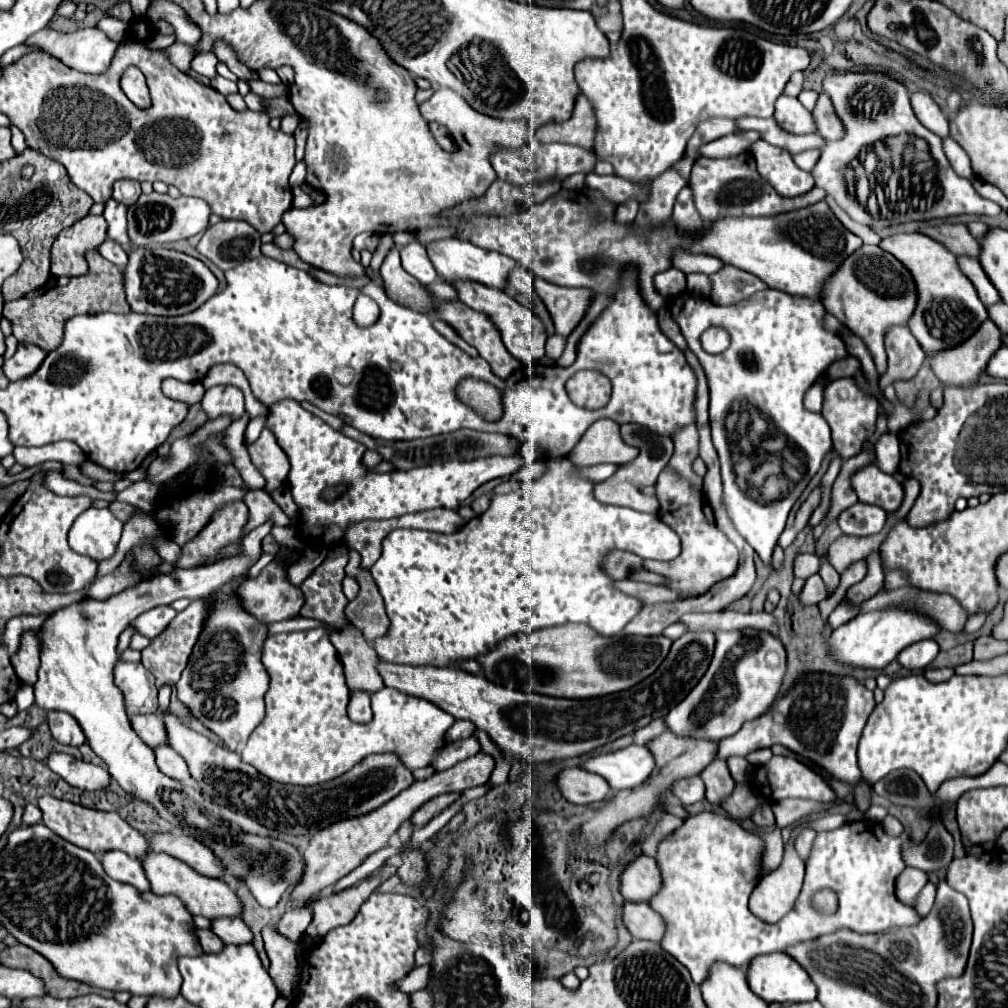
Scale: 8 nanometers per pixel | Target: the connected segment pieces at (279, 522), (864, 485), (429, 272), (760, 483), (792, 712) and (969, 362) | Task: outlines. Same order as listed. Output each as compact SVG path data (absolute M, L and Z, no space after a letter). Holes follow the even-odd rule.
M262 489L258 491L248 491L246 493L246 499L244 499L250 515L248 515L248 521L246 521L246 531L242 533L248 535L252 529L262 525L264 521L272 519L273 525L287 527L294 523L282 509L270 499L270 495Z
M876 465L862 467L862 471L856 471L850 481L862 503L878 505L888 513L896 511L904 499L902 485Z
M408 243L400 249L401 265L403 269L418 279L422 284L428 285L436 281L436 271L426 255L426 247L420 243Z
M764 289L728 307L716 305L710 299L698 299L698 295L684 291L668 301L668 309L672 319L678 323L688 347L700 359L710 385L712 443L722 463L726 511L740 535L750 543L760 559L770 563L772 549L784 531L792 505L820 469L824 455L832 449L828 423L822 415L804 409L804 393L824 374L832 361L848 357L846 345L836 333L824 329L826 309L818 299L798 295L794 297L776 289ZM714 325L724 327L732 337L730 347L718 355L706 353L700 345L700 335Z
M802 675L802 679L794 681L794 685L774 701L774 707L766 711L762 719L754 719L754 723L746 723L738 735L722 739L718 743L716 757L746 757L748 751L780 743L804 759L824 767L836 779L856 785L862 779L856 761L856 747L874 705L872 691L868 691L850 675Z
M990 319L986 323L982 323L982 327L978 327L978 331L966 339L966 343L962 343L962 347L952 347L950 351L938 351L938 355L928 355L928 365L932 367L932 371L936 373L936 377L940 379L941 385L931 392L930 399L936 410L942 407L943 390L948 385L956 385L956 387L968 387L974 383L974 379L978 379L982 375L982 371L986 369L990 357L1000 349L1002 341L1000 341L1000 329L990 323Z

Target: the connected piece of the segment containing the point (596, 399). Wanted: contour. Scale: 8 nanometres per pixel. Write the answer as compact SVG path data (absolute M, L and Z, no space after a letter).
M578 371L568 379L566 391L578 407L599 409L608 403L612 386L610 380L597 371Z

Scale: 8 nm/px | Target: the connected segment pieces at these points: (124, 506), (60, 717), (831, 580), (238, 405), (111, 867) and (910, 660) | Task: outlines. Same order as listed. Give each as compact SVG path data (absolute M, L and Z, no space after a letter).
M114 501L112 505L110 505L110 511L118 517L118 519L122 519L122 523L126 523L138 509L134 507L134 505L128 505L128 503L120 503L120 501Z
M50 711L47 713L47 718L50 731L52 731L54 739L58 739L58 743L76 745L76 747L86 743L82 729L72 715L63 711Z
M824 563L822 567L820 567L820 577L824 579L824 583L826 583L826 587L830 587L830 595L838 589L838 583L840 583L840 575L838 575L838 571L832 567L832 565L828 565L828 563Z
M216 385L210 387L202 397L202 409L208 419L218 419L228 415L232 421L238 421L244 415L244 395L238 387Z
M112 849L112 851L102 853L100 863L102 863L104 871L106 871L114 881L132 885L132 887L136 887L136 889L142 891L142 893L144 893L144 891L150 891L150 883L148 883L144 871L142 871L140 859L128 857L124 851Z
M926 639L902 649L896 659L906 669L924 669L936 659L936 655L938 655L938 643L934 639Z

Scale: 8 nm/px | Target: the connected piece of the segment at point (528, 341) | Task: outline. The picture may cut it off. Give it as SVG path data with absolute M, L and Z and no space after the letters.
M458 283L456 291L460 295L460 301L466 303L470 309L480 311L484 315L490 317L490 321L498 327L500 335L502 335L502 343L506 345L506 349L522 363L534 363L540 361L544 357L544 345L546 345L546 329L542 325L542 321L526 307L522 307L518 301L514 301L512 297L508 297L504 291L498 289L490 289L486 285L480 283Z

